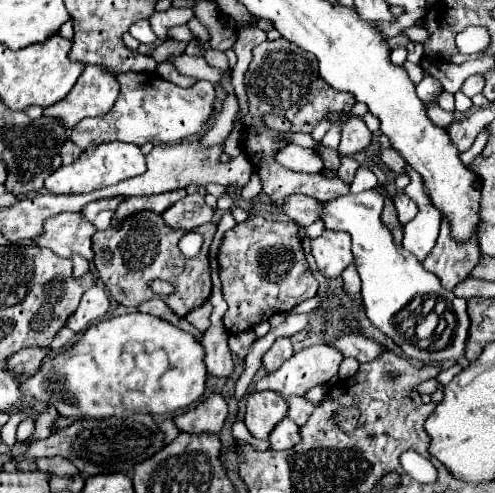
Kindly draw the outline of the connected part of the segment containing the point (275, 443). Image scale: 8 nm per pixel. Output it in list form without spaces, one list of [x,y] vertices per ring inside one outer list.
[[[291,418],[281,420],[281,424],[277,424],[277,428],[271,432],[269,442],[271,442],[273,450],[289,450],[289,448],[293,448],[295,444],[301,442],[299,426]]]

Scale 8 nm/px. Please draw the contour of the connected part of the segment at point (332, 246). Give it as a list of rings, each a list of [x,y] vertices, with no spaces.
[[[323,232],[319,238],[311,240],[311,252],[325,278],[339,278],[341,272],[353,262],[347,232]]]

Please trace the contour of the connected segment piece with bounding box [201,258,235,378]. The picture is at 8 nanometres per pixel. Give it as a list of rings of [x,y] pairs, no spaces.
[[[209,258],[211,264],[211,281],[212,290],[209,296],[209,302],[213,304],[213,312],[211,312],[211,326],[209,330],[203,334],[201,344],[205,348],[205,364],[207,364],[207,372],[217,376],[217,378],[229,378],[235,364],[231,358],[231,350],[227,346],[227,336],[229,332],[223,326],[223,314],[227,312],[227,304],[221,296],[221,281],[219,278],[219,266],[215,258]]]

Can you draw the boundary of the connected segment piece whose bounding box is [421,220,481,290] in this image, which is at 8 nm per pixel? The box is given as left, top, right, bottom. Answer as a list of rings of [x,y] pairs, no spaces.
[[[443,220],[437,244],[421,264],[425,270],[433,272],[441,280],[445,290],[453,290],[457,284],[469,278],[473,266],[479,262],[479,256],[479,244],[469,244],[469,248],[457,248],[457,244],[449,240],[449,228],[445,228]]]

